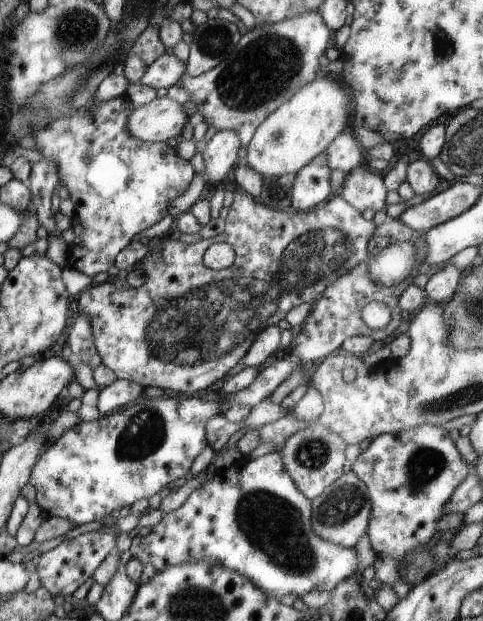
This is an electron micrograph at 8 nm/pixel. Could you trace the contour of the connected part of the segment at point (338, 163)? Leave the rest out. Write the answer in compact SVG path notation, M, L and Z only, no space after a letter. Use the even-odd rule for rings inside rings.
M349 127L340 132L326 148L326 161L332 171L346 173L365 160L364 148L358 144Z

